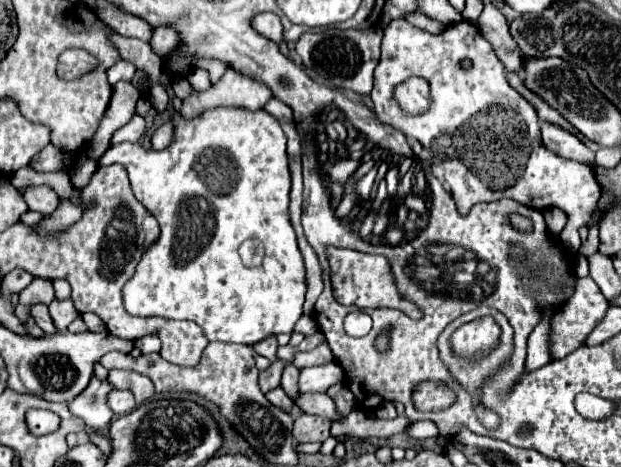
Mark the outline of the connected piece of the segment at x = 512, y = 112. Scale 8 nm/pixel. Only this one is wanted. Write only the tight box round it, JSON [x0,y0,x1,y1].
[372,19,600,251]

